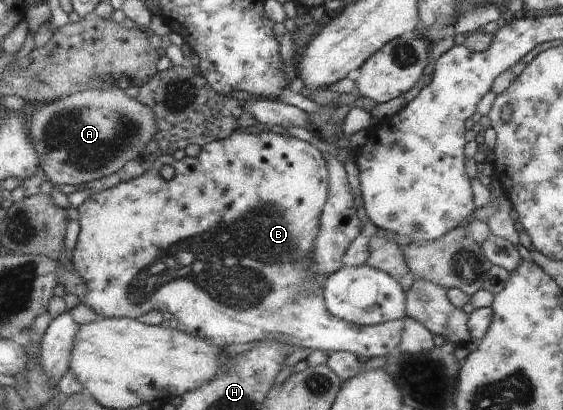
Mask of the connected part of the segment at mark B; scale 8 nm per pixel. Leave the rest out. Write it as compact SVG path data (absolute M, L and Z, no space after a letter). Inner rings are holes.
M236 130L230 137L221 141L214 141L201 148L197 157L184 159L172 155L158 157L153 169L146 171L140 178L133 178L118 186L94 193L88 197L78 208L81 233L78 244L72 252L72 264L77 273L84 279L88 288L86 305L92 307L104 317L130 317L137 319L148 314L151 310L168 310L178 320L177 329L192 336L208 339L213 345L226 348L232 344L244 342L264 341L265 339L282 339L286 344L295 344L297 347L332 350L335 352L354 353L358 356L378 358L388 356L398 351L403 337L405 319L393 320L372 326L345 321L332 314L325 302L323 293L323 280L317 273L317 242L321 233L321 218L324 207L329 199L329 172L327 161L322 152L314 145L308 144L292 135L279 135L274 132L260 134L246 134ZM169 164L175 170L174 176L165 180L160 176L160 168Z

